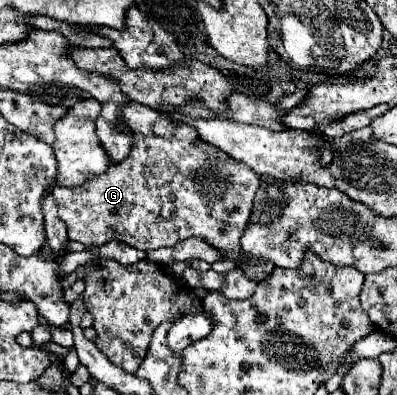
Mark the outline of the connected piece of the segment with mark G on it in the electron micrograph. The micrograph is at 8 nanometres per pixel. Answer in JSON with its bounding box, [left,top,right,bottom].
[51,100,261,266]

